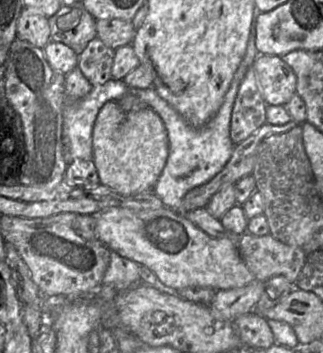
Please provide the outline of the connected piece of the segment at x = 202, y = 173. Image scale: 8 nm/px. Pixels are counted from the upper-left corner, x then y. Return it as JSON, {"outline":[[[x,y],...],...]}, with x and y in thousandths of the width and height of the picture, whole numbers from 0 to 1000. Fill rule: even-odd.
{"outline":[[[783,74],[759,159],[724,210],[684,303],[666,329],[619,363],[585,354],[517,286],[486,266],[477,249],[461,246],[446,255],[406,252],[399,266],[421,269],[440,295],[458,300],[495,329],[520,380],[520,448],[502,490],[471,535],[471,544],[498,564],[511,586],[551,598],[560,589],[563,564],[573,550],[659,507],[712,450],[728,414],[712,391],[718,309],[740,244],[765,198],[783,187],[799,159],[789,110],[789,79]]]}

